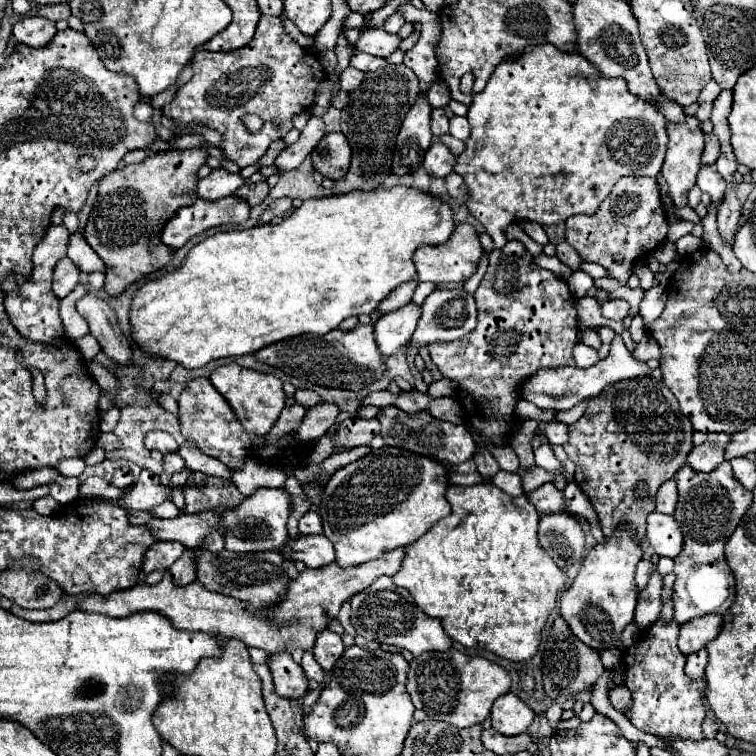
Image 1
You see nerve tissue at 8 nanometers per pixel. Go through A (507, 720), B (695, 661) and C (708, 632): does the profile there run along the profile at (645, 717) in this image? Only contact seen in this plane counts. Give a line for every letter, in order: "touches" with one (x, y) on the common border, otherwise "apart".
A: apart
B: touches (686, 673)
C: touches (677, 643)

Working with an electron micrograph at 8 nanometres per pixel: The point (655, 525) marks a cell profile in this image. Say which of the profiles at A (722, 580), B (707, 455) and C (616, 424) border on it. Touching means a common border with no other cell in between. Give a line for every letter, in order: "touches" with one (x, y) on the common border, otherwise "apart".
A: touches (681, 533)
B: apart
C: touches (645, 523)

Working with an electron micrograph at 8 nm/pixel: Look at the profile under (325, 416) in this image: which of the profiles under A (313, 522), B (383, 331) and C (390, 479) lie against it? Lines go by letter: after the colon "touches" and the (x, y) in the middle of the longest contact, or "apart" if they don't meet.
A: apart
B: apart
C: apart

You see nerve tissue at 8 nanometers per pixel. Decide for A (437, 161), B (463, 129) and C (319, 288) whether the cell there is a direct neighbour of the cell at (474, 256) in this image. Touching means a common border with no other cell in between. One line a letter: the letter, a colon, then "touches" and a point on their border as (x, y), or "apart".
A: apart
B: apart
C: touches (429, 245)

